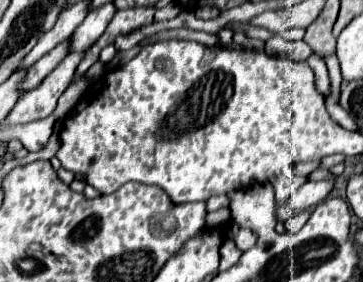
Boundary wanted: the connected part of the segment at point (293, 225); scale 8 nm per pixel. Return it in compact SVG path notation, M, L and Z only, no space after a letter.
M307 209L307 211L303 211L303 213L299 213L299 215L291 217L291 219L287 219L287 223L285 223L285 229L287 229L287 231L291 231L291 233L299 231L299 229L305 225L305 221L309 219L309 215L311 215L311 209Z

